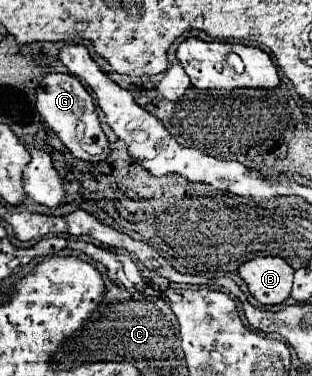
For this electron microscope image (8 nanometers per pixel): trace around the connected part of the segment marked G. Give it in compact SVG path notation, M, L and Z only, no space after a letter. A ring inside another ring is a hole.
M47 73L43 75L41 83L39 83L41 91L37 91L37 111L41 113L41 117L47 121L47 125L59 135L59 139L65 143L65 147L83 161L91 161L97 163L101 161L101 155L91 155L87 149L83 149L83 145L77 141L77 125L83 123L85 125L85 133L83 133L83 143L85 145L97 145L99 151L107 153L107 137L99 125L97 119L97 111L95 111L95 103L93 97L89 95L89 91L79 83L79 79L75 79L73 75L67 73Z

